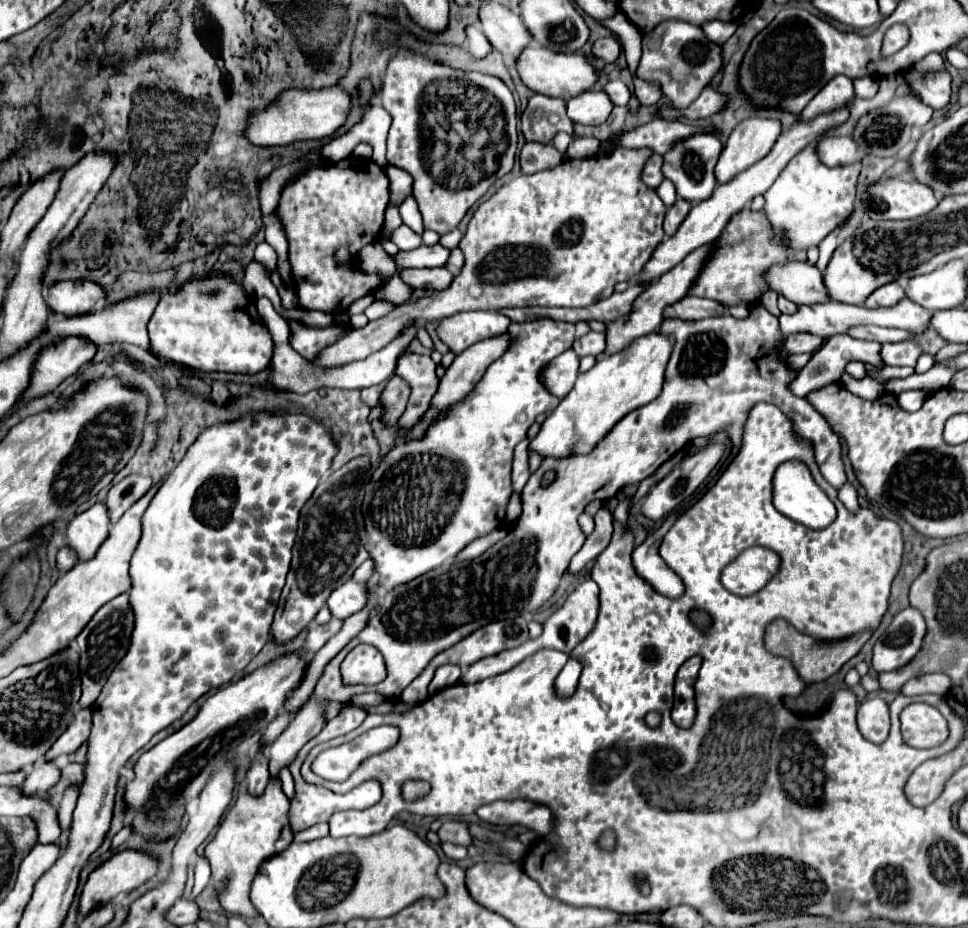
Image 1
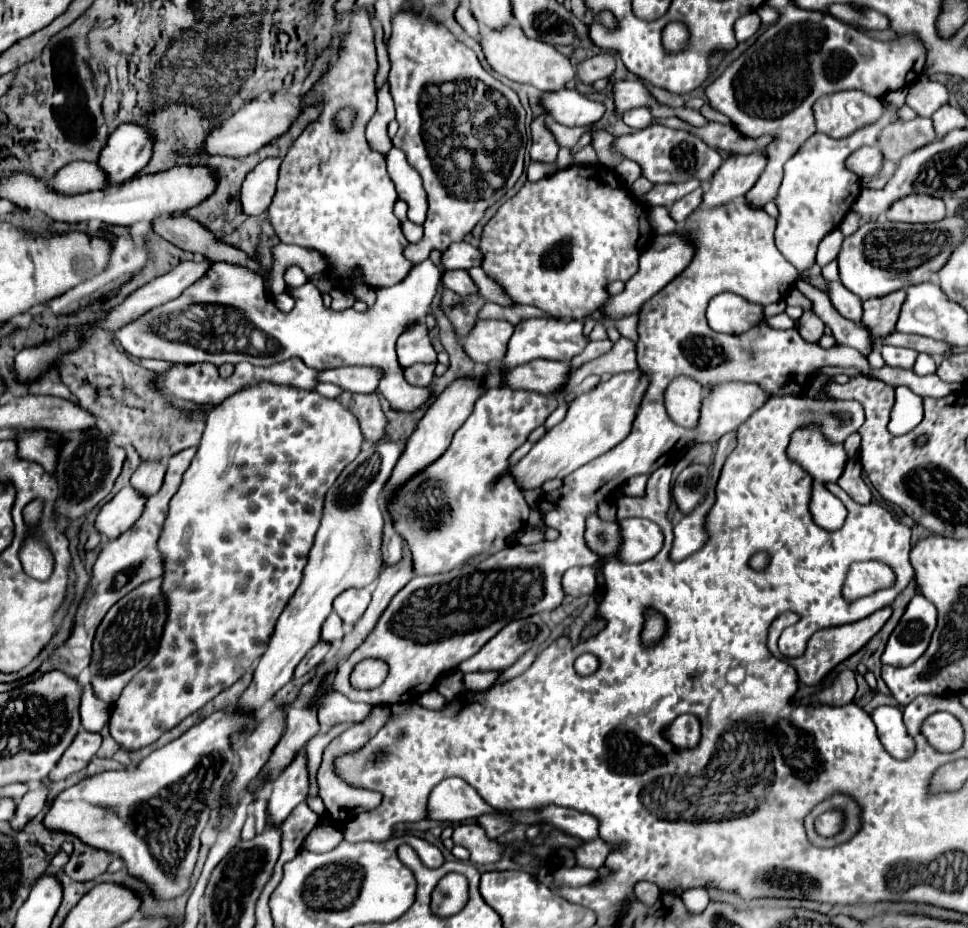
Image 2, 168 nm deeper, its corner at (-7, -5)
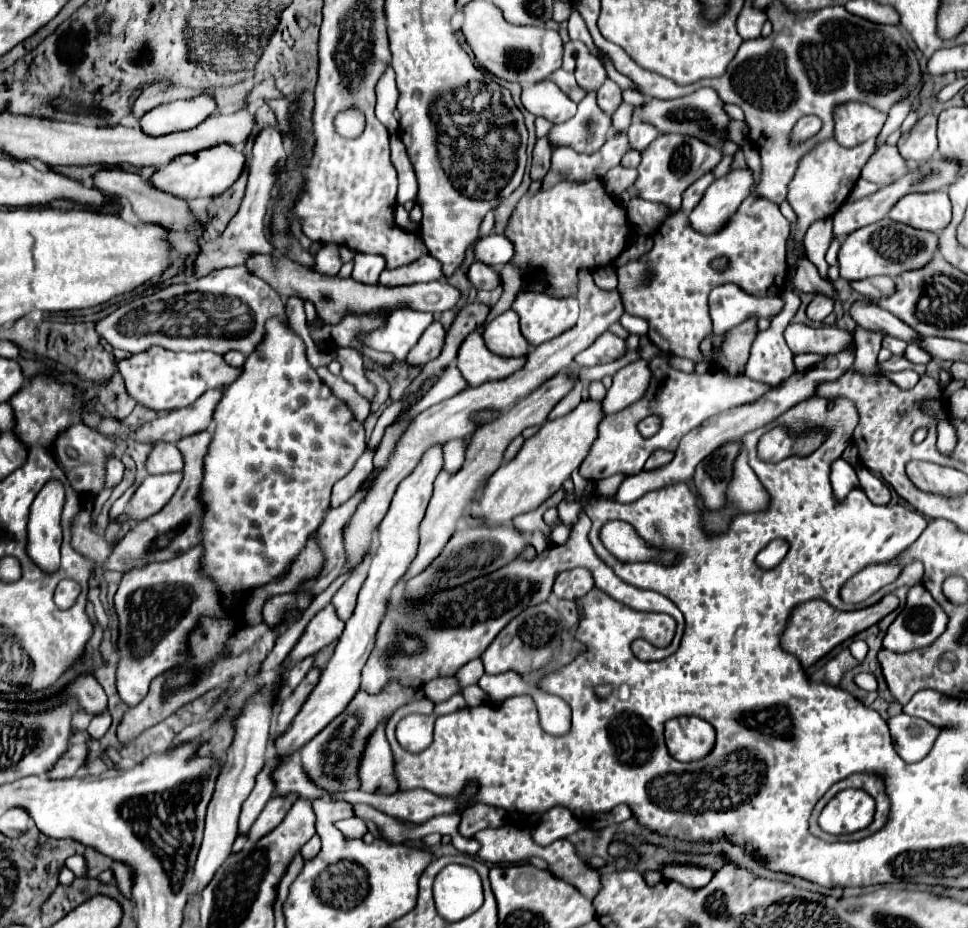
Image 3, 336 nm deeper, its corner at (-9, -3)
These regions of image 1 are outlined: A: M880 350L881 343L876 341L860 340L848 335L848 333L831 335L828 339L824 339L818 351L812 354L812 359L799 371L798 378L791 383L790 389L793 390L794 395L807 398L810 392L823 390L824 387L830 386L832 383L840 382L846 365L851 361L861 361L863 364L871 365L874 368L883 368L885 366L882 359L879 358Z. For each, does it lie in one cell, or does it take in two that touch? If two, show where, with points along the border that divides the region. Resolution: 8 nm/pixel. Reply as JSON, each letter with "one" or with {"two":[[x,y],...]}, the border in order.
{"A":"one"}

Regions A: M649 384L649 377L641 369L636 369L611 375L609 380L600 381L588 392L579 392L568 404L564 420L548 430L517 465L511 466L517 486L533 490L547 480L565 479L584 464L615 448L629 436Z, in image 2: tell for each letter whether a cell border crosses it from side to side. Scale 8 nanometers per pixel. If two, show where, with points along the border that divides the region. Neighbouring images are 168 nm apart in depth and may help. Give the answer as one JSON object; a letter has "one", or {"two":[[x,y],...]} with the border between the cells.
{"A":"one"}

